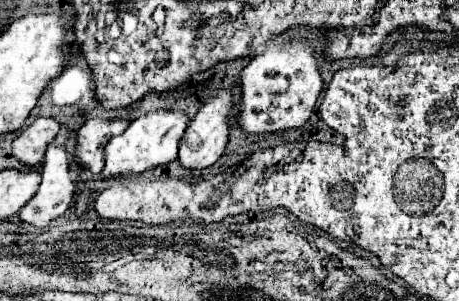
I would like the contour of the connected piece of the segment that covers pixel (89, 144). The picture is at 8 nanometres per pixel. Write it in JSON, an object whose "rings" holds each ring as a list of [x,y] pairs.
{"rings":[[[94,118],[88,120],[80,130],[78,130],[78,144],[76,144],[76,156],[80,166],[86,166],[94,174],[100,174],[104,168],[104,146],[110,140],[110,136],[120,134],[126,130],[130,122],[124,118],[116,120],[104,120],[104,118]]]}

